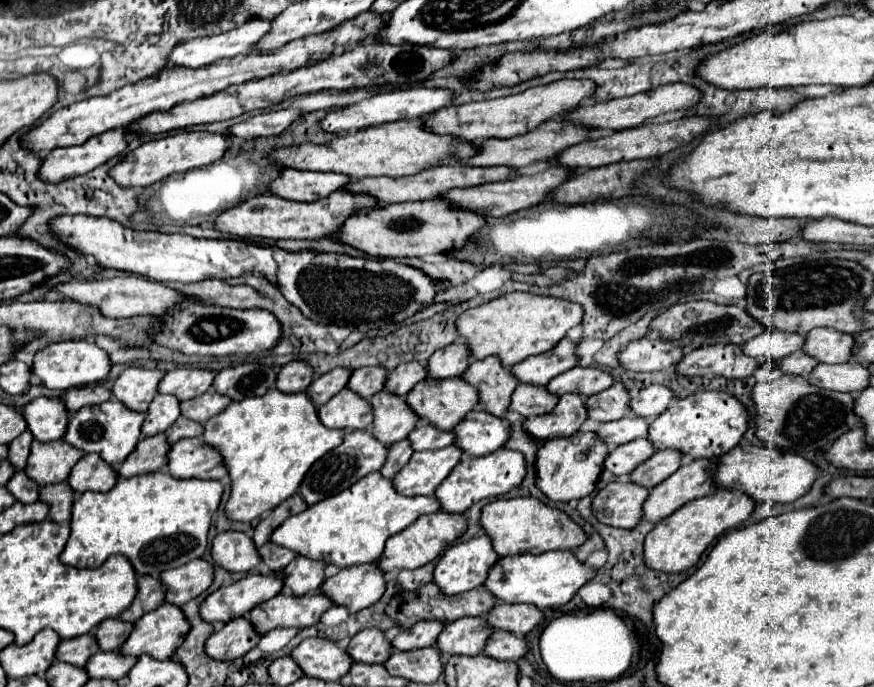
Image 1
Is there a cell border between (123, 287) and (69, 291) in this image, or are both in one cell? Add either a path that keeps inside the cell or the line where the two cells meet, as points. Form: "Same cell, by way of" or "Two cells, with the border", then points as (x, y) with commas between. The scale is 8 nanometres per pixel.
Same cell, by way of (96, 287)

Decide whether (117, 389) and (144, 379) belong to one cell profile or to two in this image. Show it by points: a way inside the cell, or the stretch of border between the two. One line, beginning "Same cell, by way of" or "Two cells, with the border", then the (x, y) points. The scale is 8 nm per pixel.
Same cell, by way of (117, 385)

